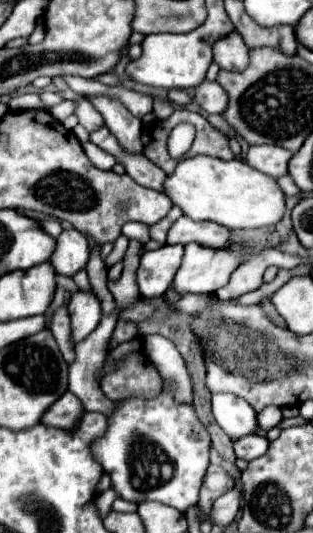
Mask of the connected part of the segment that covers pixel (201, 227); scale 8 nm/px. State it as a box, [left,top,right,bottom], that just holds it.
[167,216,233,250]

